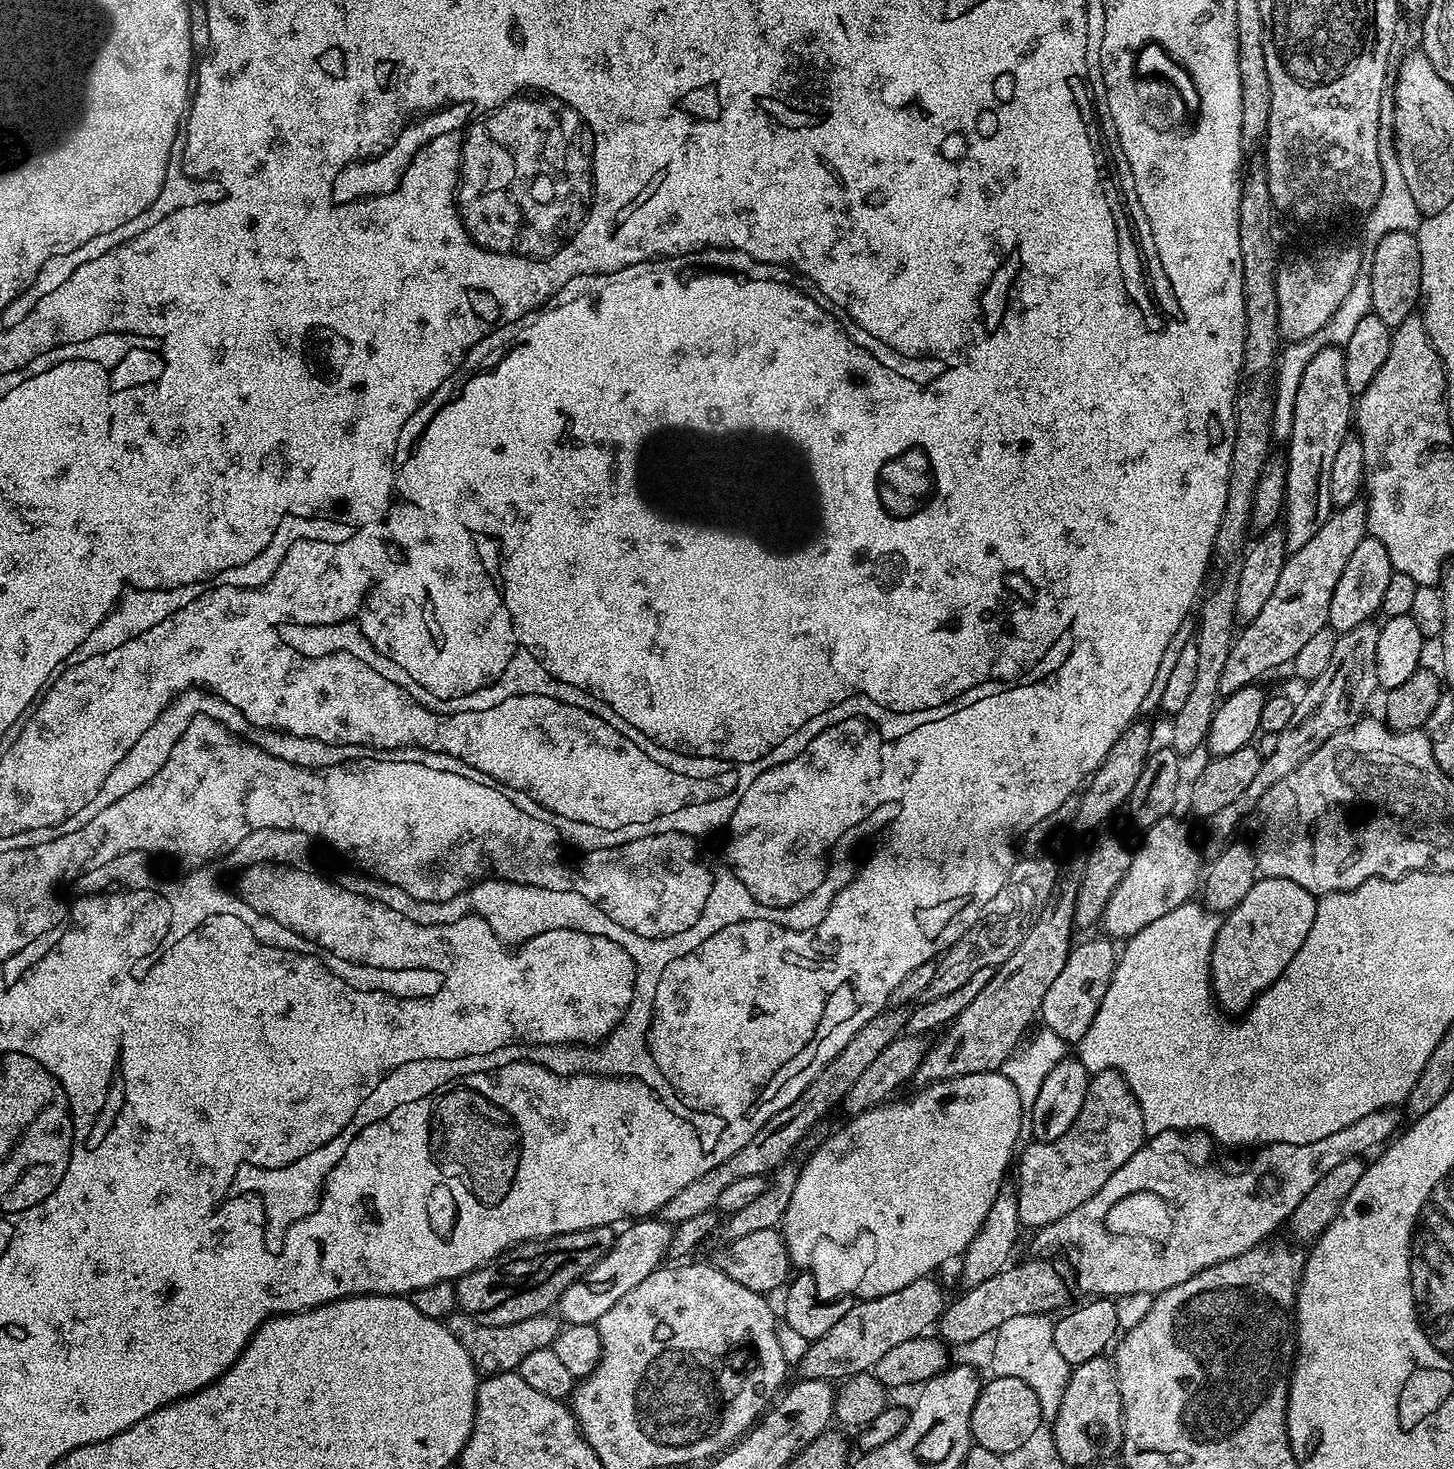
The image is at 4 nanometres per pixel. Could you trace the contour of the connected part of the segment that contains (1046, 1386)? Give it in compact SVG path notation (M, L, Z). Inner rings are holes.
M1018 1314L1018 1318L1010 1318L1002 1322L1002 1326L995 1331L996 1343L994 1347L994 1358L991 1371L998 1376L1006 1378L1022 1378L1036 1394L1042 1406L1045 1417L1055 1417L1060 1411L1064 1391L1068 1386L1068 1377L1070 1375L1070 1366L1062 1354L1058 1354L1058 1346L1054 1344L1054 1330L1052 1329L1053 1321L1044 1314Z

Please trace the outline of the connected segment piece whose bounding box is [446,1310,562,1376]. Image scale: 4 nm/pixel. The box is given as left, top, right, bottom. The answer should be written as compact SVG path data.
M457 1310L448 1317L446 1323L450 1334L454 1334L454 1338L462 1342L466 1354L470 1354L477 1373L484 1376L517 1371L528 1354L539 1348L550 1348L562 1329L561 1321L552 1314L526 1318L526 1322L514 1322L514 1326L482 1326L474 1322L474 1318Z

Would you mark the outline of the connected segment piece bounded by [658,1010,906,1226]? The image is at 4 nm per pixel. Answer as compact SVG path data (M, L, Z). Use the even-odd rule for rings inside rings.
M885 1010L879 1016L870 1018L870 1022L866 1022L866 1026L862 1026L862 1030L858 1030L858 1034L854 1034L854 1038L846 1042L844 1049L821 1070L818 1078L814 1078L814 1082L810 1082L810 1086L806 1086L806 1090L798 1094L794 1103L786 1106L786 1110L778 1110L778 1114L774 1114L774 1118L770 1118L770 1122L766 1122L766 1126L762 1126L762 1130L758 1130L758 1134L754 1134L754 1138L750 1138L750 1142L746 1142L742 1150L730 1154L730 1158L726 1158L726 1162L722 1162L714 1170L706 1170L702 1178L694 1178L694 1182L690 1182L686 1190L678 1190L678 1194L674 1194L674 1198L670 1198L670 1202L660 1208L659 1219L675 1226L686 1222L686 1218L694 1218L694 1214L706 1214L719 1205L722 1190L738 1182L738 1178L764 1178L775 1172L791 1157L788 1155L792 1151L795 1153L799 1149L802 1138L806 1138L806 1134L819 1125L816 1123L835 1104L837 1107L843 1101L850 1086L854 1086L859 1076L870 1067L870 1062L874 1062L874 1058L878 1058L878 1054L882 1054L882 1050L886 1050L886 1046L890 1046L890 1042L894 1042L905 1031L905 1021L903 1024L899 1014L892 1011L896 1010Z

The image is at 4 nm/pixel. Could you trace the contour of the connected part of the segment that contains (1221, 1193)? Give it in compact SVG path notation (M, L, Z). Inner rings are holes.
M1399 1107L1384 1108L1381 1112L1368 1114L1366 1118L1360 1118L1358 1122L1354 1122L1350 1126L1346 1126L1346 1130L1338 1130L1334 1134L1330 1134L1321 1140L1315 1140L1309 1144L1269 1144L1261 1147L1260 1152L1256 1156L1256 1172L1223 1172L1216 1164L1208 1164L1212 1160L1212 1148L1214 1149L1214 1141L1207 1134L1185 1134L1182 1132L1163 1132L1157 1136L1148 1136L1139 1150L1134 1154L1134 1158L1130 1158L1130 1162L1126 1162L1126 1166L1121 1166L1119 1170L1114 1170L1114 1174L1110 1174L1110 1178L1106 1178L1106 1186L1102 1186L1102 1190L1098 1190L1098 1194L1094 1194L1094 1198L1090 1198L1086 1202L1082 1202L1082 1206L1078 1206L1078 1210L1070 1210L1070 1214L1066 1214L1066 1218L1058 1218L1058 1222L1050 1222L1044 1228L1039 1229L1035 1233L1037 1253L1052 1254L1048 1252L1064 1251L1068 1255L1068 1260L1072 1263L1072 1268L1076 1271L1076 1284L1087 1295L1092 1298L1117 1298L1119 1296L1130 1294L1142 1294L1150 1292L1159 1294L1170 1290L1174 1286L1178 1286L1182 1282L1186 1282L1186 1278L1194 1278L1194 1274L1198 1274L1202 1270L1212 1268L1216 1264L1226 1262L1230 1258L1238 1258L1238 1254L1246 1254L1252 1248L1259 1248L1265 1243L1264 1240L1276 1227L1283 1225L1291 1216L1292 1211L1298 1206L1298 1202L1302 1202L1302 1198L1306 1198L1306 1194L1310 1194L1310 1190L1314 1190L1315 1183L1328 1174L1334 1166L1341 1165L1348 1159L1356 1157L1367 1157L1367 1152L1383 1149L1401 1131L1400 1116L1402 1120L1402 1112ZM1270 1172L1276 1178L1276 1185L1273 1186L1272 1192L1264 1192L1264 1184L1260 1181L1260 1176L1264 1176Z

